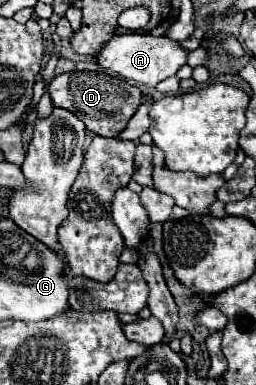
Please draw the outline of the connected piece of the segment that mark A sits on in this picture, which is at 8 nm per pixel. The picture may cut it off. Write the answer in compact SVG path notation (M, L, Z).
M130 32L130 34L124 34L124 36L112 38L102 48L102 52L96 56L96 60L102 68L120 74L128 82L144 84L144 86L152 88L160 80L164 80L168 76L174 76L188 62L188 54L190 54L190 50L182 48L182 44L178 40L172 40L168 36L152 36L148 32L144 32L144 34Z

